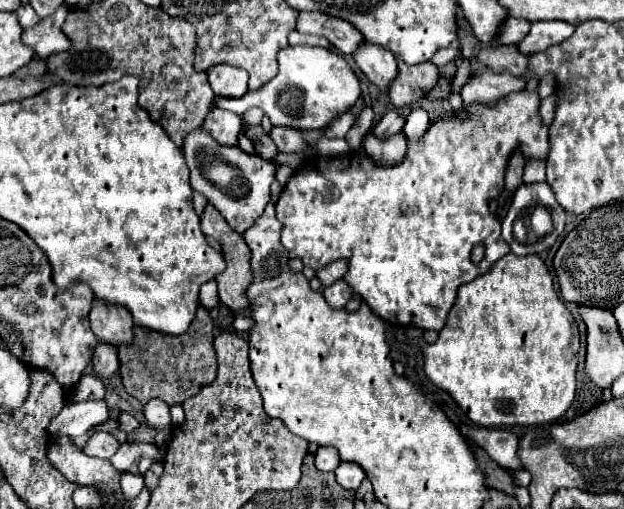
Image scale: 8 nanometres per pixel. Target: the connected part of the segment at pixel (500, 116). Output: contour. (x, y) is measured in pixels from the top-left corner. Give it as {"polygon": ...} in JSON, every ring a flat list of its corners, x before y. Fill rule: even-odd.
{"polygon":[[527,89,509,93,495,105,463,103,465,119,459,119,455,113,437,119,419,141,407,139,405,159,391,167,375,163,365,151,323,161,305,161,291,175,275,205,277,219,283,225,281,245,289,251,289,257,299,257,315,271,331,261,345,259,347,273,343,281,389,325,441,331,455,303,459,285,483,275,511,251,501,237,501,223,489,211,487,203,503,193,505,169,515,151,521,149,525,159,547,161,549,127,541,121,539,103,539,93],[479,241,483,241,487,249,483,261,475,265,471,261,471,249]]}

